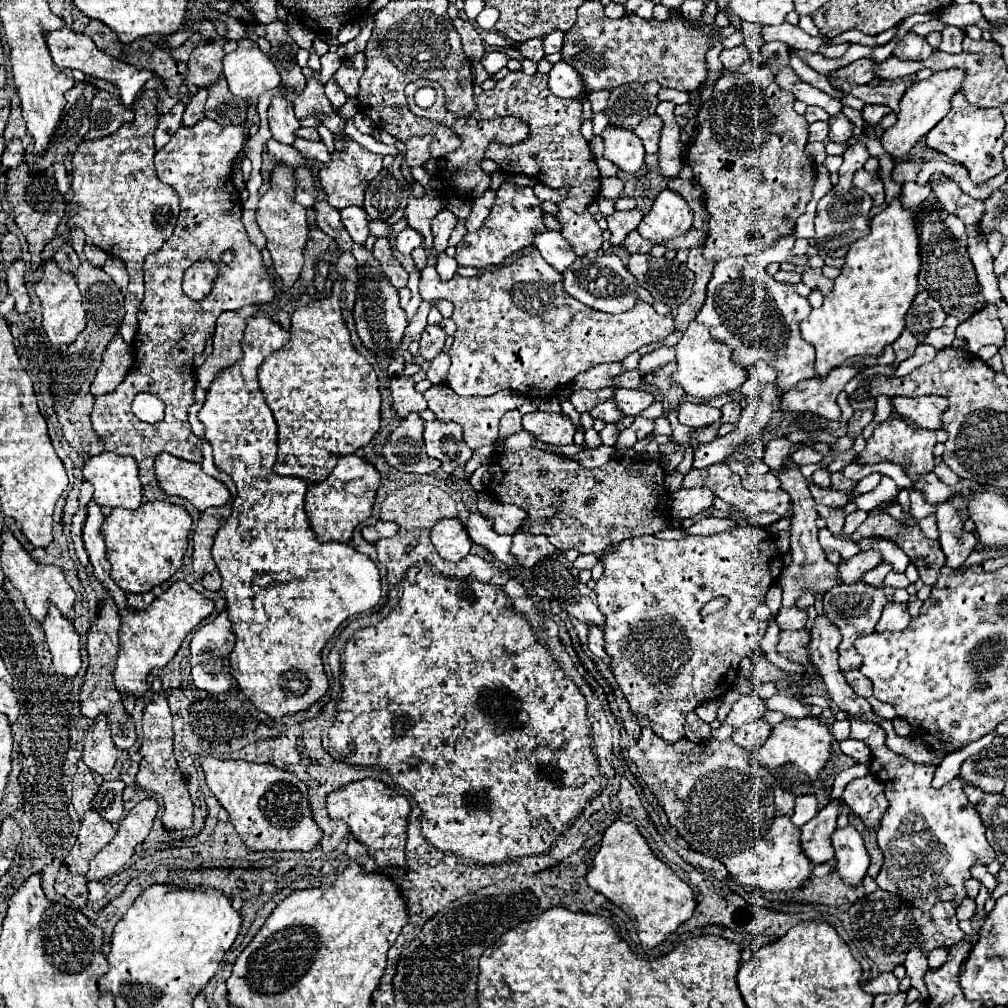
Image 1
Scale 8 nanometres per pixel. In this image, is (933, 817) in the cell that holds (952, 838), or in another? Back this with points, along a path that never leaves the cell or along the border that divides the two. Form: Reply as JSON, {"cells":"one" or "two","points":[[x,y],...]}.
{"cells":"one","points":[[948,835]]}

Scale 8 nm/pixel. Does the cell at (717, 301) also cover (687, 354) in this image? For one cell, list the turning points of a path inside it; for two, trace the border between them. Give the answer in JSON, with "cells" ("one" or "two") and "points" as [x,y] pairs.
{"cells":"two","points":[[696,320],[698,323],[703,323],[706,327],[709,327],[710,335],[714,339],[729,345],[730,349],[732,349],[733,360],[747,370]]}

